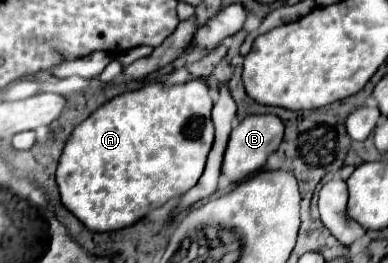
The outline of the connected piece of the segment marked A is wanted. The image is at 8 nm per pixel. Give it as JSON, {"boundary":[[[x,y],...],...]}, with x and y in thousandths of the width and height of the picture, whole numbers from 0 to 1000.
{"boundary":[[[518,300],[472,323],[379,316],[363,338],[312,354],[265,392],[178,513],[147,627],[147,703],[157,772],[229,878],[302,878],[369,833],[389,795],[415,787],[430,757],[472,741],[518,673],[534,582],[549,551],[549,376],[539,323]]]}

